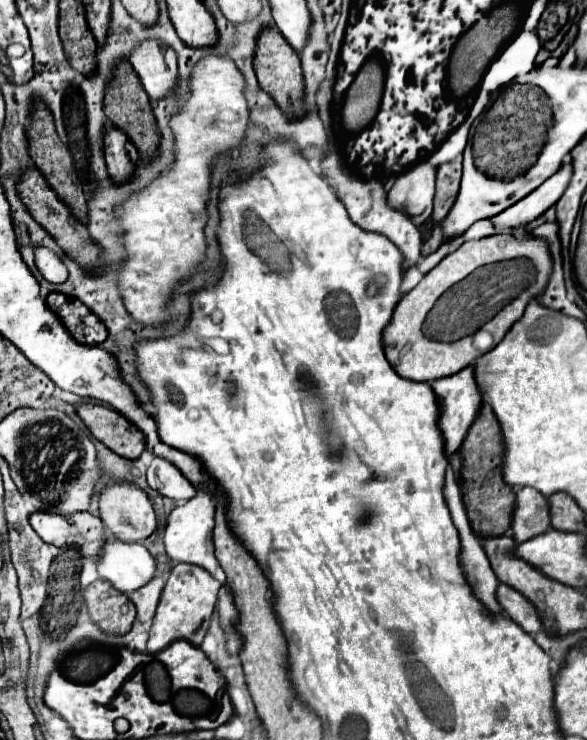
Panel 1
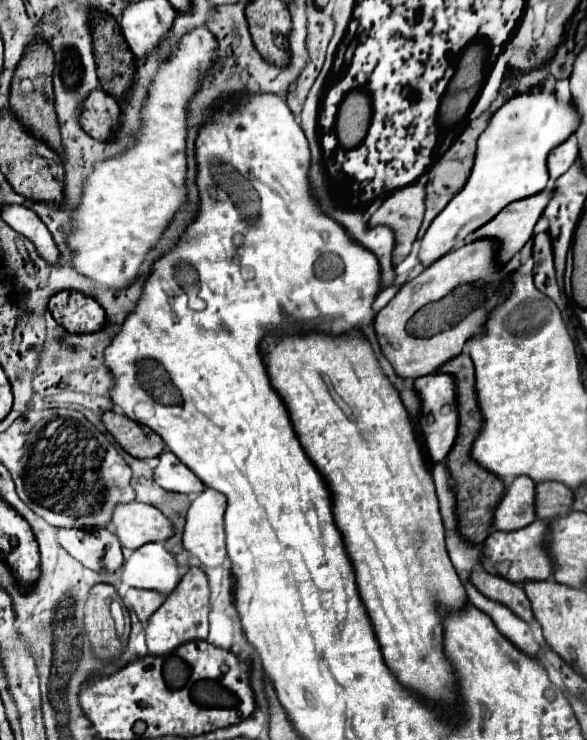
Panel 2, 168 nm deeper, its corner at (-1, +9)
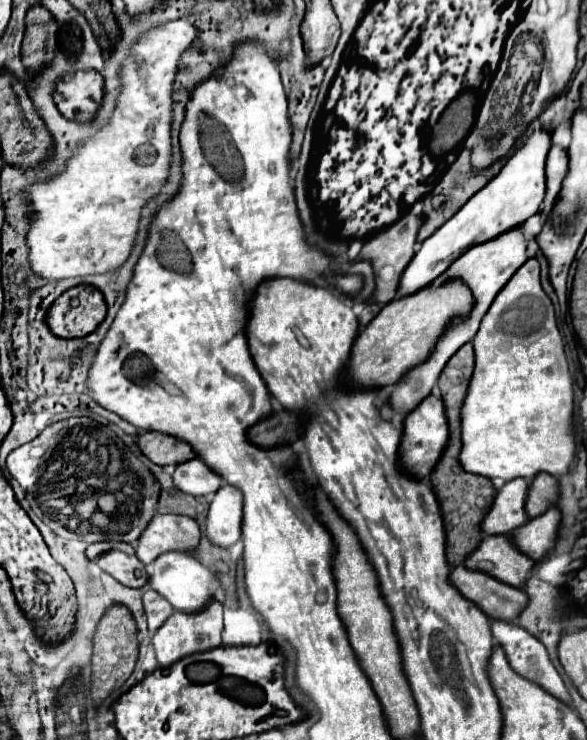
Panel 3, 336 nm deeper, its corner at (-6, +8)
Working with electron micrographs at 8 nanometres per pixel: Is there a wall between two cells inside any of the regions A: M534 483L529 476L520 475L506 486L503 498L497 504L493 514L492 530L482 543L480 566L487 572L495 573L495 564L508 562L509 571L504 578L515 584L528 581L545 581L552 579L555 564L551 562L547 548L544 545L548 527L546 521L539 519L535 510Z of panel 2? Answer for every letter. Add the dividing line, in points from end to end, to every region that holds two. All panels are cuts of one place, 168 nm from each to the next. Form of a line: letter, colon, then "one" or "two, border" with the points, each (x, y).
A: two, border (537, 517), (531, 523), (515, 530), (493, 529)

